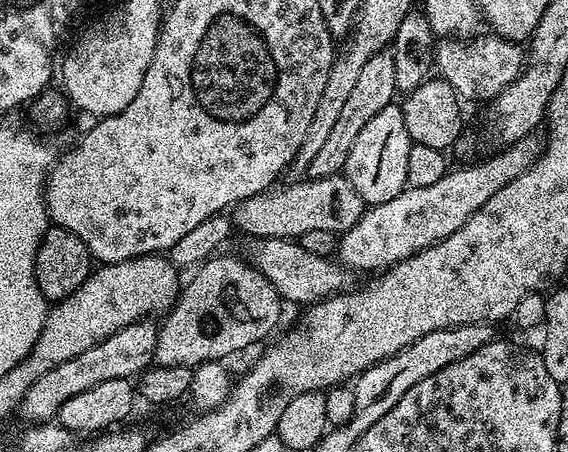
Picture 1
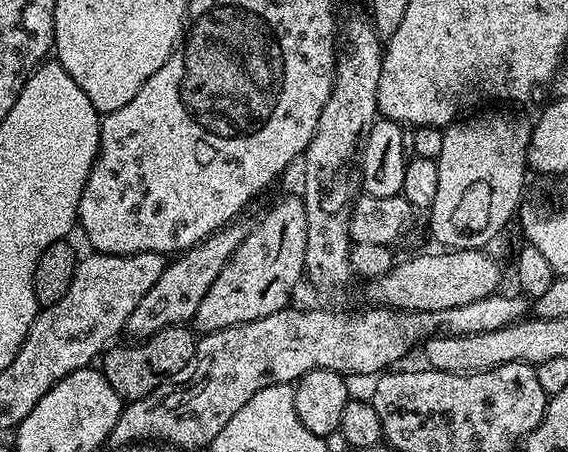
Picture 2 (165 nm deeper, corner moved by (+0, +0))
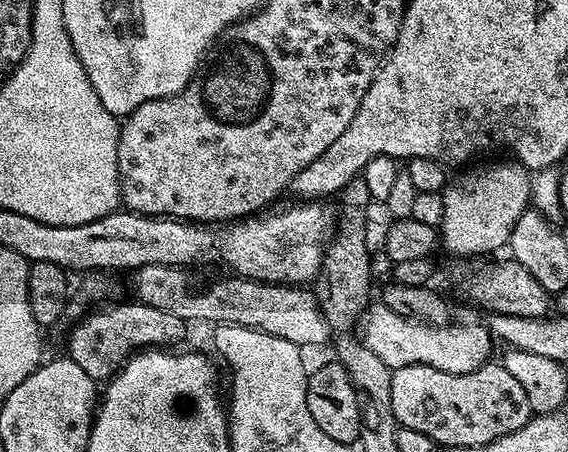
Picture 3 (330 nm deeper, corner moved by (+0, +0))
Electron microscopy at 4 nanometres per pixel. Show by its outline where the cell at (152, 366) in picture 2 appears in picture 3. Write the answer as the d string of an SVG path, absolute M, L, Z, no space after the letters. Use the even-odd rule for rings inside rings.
M108 302L97 312L92 312L89 316L84 316L72 328L72 333L68 336L68 348L66 355L74 362L78 362L78 366L85 374L90 374L90 378L97 382L107 382L119 372L124 363L132 356L137 355L141 350L160 350L165 346L176 346L180 339L184 336L184 328L186 321L178 318L178 314L169 314L166 310L158 310L154 306L146 306L139 302L131 302L132 304L112 304L116 302Z

